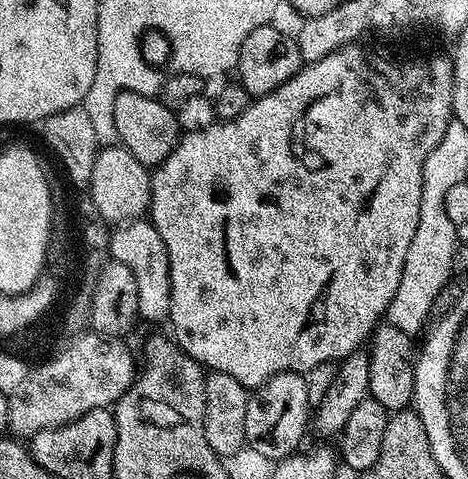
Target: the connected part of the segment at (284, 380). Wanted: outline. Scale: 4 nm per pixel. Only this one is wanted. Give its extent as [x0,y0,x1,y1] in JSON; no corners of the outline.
[244,373,312,462]

